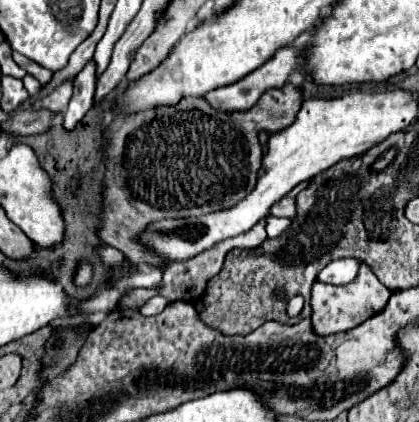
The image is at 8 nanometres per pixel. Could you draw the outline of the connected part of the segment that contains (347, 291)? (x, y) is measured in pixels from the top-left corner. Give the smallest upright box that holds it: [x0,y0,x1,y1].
[311,264,389,336]

